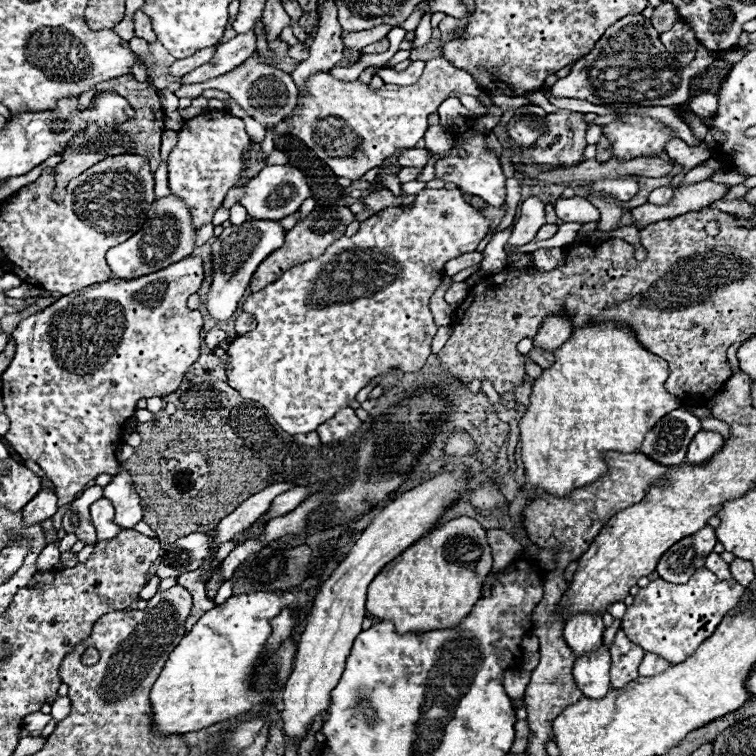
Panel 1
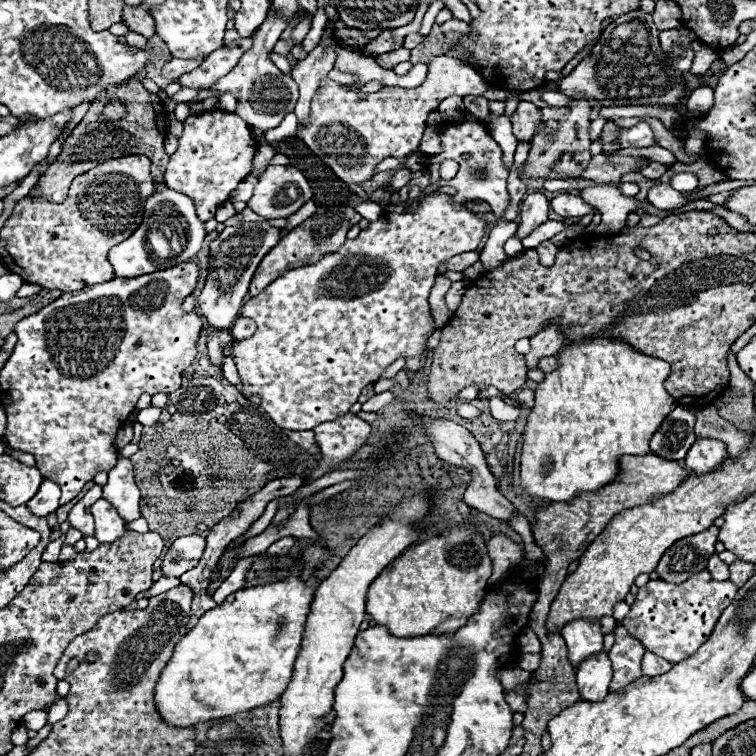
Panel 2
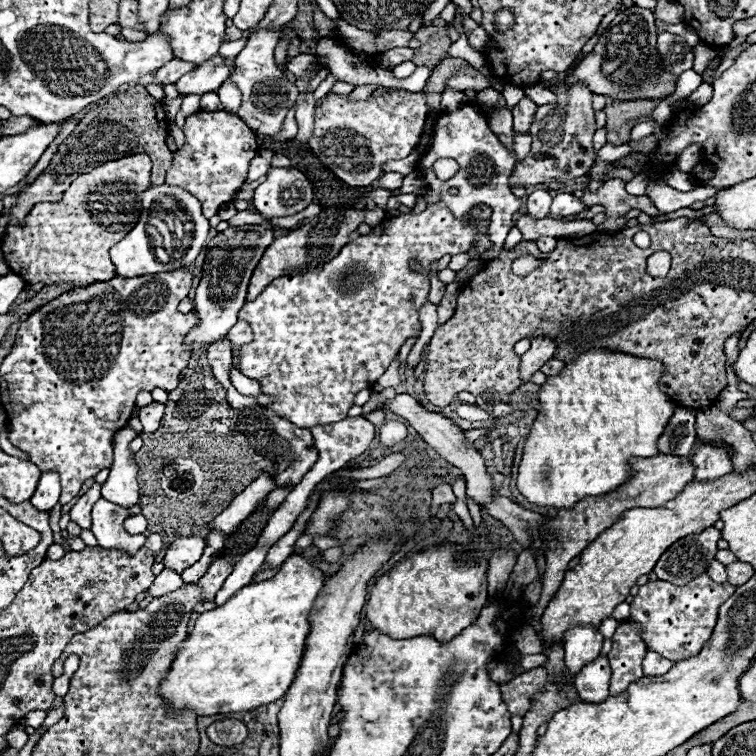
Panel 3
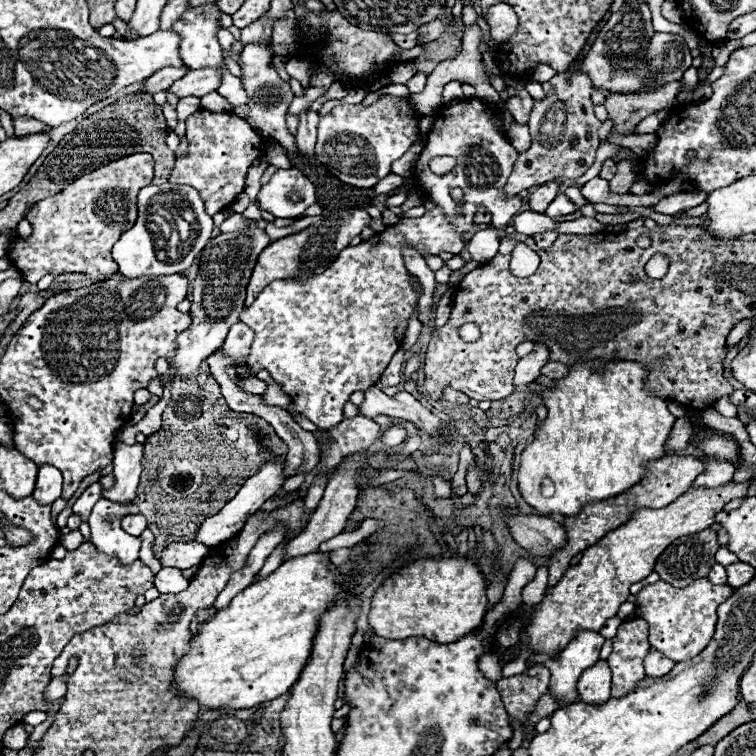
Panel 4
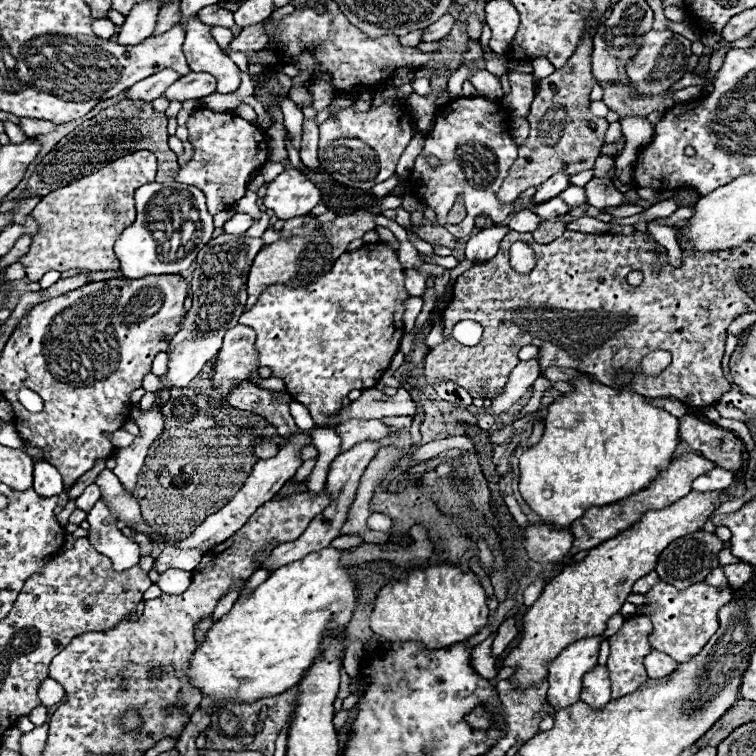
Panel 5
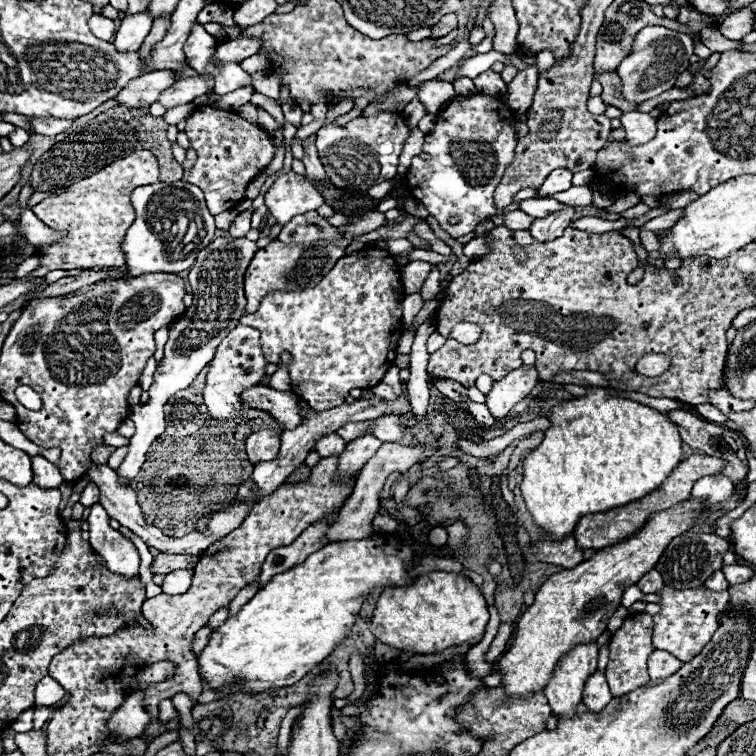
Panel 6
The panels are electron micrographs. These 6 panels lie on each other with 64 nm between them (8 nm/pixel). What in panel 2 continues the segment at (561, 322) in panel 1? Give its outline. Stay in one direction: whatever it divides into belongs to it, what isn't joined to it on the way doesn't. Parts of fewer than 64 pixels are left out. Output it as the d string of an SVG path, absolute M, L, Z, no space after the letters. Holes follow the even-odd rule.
M556 324L544 326L544 330L532 336L532 350L526 354L526 366L536 368L538 358L558 354L562 344L564 344L564 332Z

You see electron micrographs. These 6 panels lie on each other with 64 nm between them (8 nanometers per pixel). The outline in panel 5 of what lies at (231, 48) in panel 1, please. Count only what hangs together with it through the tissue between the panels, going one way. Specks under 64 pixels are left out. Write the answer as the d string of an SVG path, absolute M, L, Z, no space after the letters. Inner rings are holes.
M190 72L182 76L178 82L174 82L164 94L168 100L192 100L192 98L204 98L208 94L216 92L216 78L208 72Z

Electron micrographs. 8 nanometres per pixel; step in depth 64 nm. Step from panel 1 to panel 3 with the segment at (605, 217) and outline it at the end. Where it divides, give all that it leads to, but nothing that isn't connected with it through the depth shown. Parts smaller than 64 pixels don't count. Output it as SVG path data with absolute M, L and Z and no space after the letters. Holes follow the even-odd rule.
M612 178L608 182L604 182L596 192L584 190L584 196L580 198L586 206L604 206L604 214L606 220L598 226L602 232L618 232L626 226L626 212L638 208L642 212L653 217L656 215L663 215L650 202L648 196L628 196L624 190L624 182L620 178Z

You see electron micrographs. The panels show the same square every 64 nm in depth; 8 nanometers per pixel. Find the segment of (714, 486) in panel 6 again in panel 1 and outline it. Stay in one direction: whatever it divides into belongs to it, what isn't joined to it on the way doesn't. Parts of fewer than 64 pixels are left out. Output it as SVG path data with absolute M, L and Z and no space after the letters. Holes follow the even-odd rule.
M700 430L694 440L690 442L688 446L688 454L686 454L686 460L690 464L702 464L706 462L708 458L712 458L716 454L716 450L720 450L724 444L724 438L722 434L718 432L708 432L708 430Z

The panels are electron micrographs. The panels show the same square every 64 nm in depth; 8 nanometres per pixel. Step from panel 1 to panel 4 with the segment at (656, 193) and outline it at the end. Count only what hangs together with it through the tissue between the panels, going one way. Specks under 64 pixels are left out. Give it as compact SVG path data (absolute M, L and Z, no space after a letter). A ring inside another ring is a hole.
M692 190L692 192L674 192L670 196L664 196L656 206L654 210L660 212L660 214L676 214L680 210L688 210L688 208L694 208L698 204L702 204L706 200L708 192L704 190Z

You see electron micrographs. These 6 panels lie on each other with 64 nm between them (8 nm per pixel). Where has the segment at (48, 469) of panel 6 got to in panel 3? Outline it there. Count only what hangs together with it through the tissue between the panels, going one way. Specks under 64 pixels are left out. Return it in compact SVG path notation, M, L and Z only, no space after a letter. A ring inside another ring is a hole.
M44 472L40 476L38 488L34 492L34 496L30 498L32 506L36 510L52 510L58 504L58 496L60 496L60 478L58 472Z

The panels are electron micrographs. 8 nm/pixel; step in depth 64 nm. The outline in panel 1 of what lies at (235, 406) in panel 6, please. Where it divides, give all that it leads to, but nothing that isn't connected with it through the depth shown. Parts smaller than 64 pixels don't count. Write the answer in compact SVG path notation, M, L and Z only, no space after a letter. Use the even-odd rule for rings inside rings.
M242 312L242 314L236 318L236 332L238 332L238 334L250 332L250 330L254 330L254 326L256 326L256 318L254 318L252 314L248 314L248 312Z

